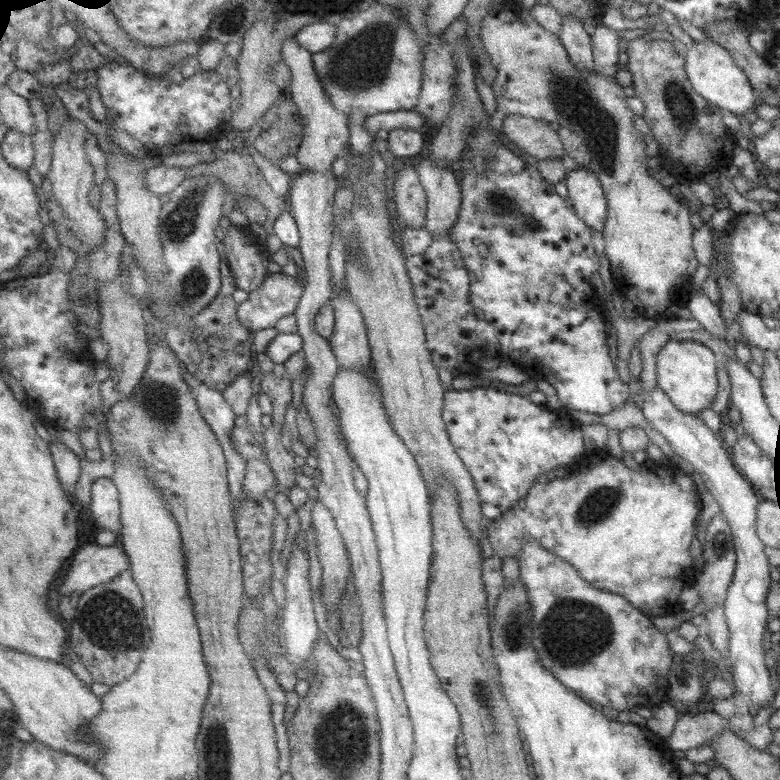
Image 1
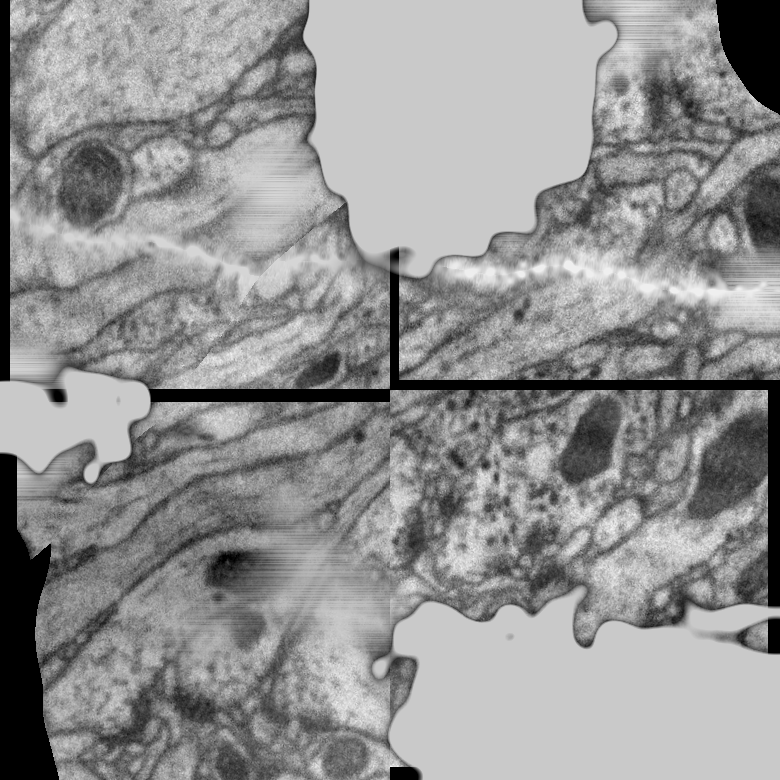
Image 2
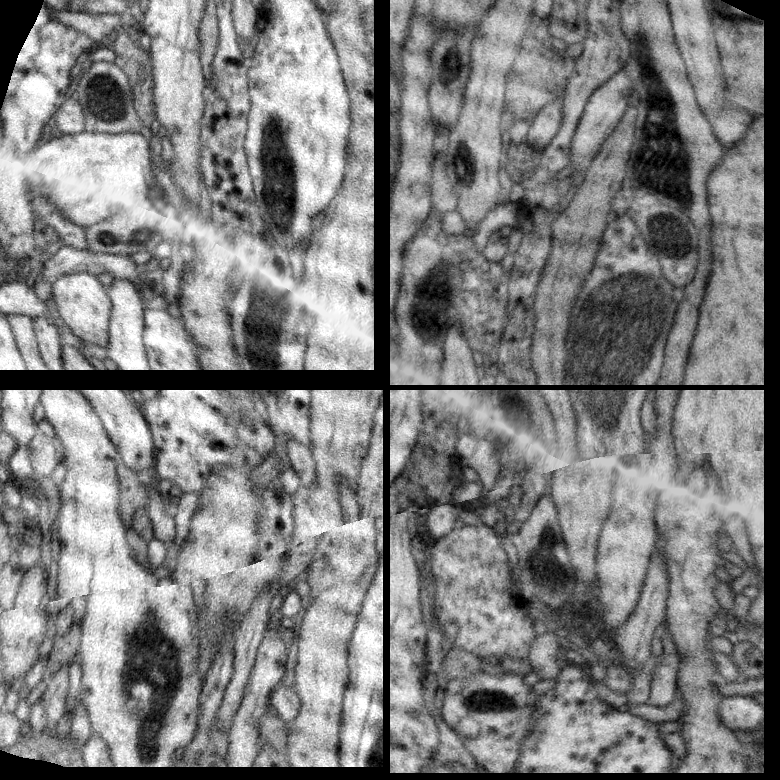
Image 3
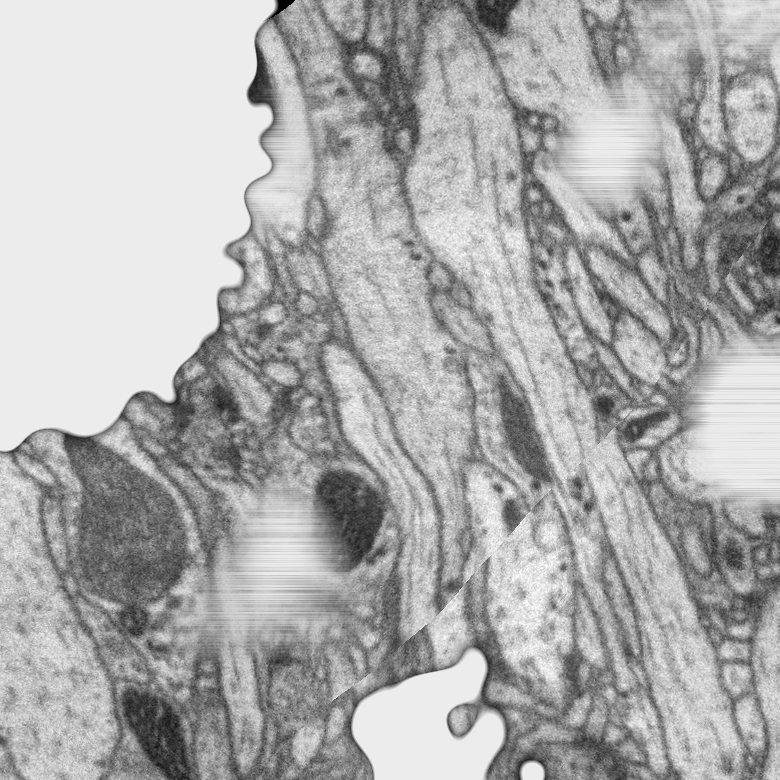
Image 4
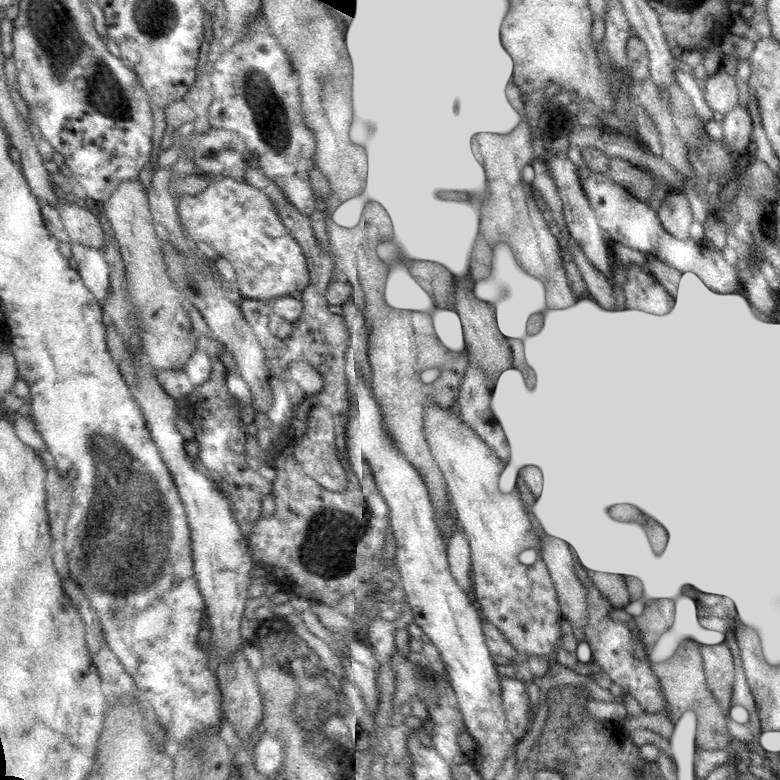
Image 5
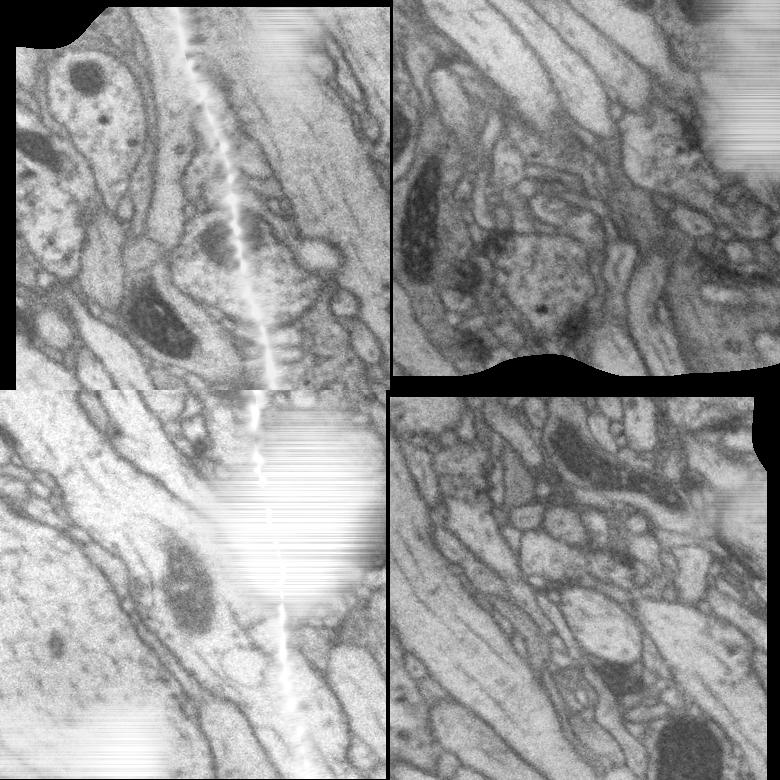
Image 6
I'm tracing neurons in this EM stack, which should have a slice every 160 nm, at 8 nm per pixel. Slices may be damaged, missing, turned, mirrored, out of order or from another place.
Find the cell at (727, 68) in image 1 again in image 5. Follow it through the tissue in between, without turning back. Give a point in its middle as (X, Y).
(772, 67)

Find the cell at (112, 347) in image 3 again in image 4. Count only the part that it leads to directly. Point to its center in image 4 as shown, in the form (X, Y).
(598, 322)

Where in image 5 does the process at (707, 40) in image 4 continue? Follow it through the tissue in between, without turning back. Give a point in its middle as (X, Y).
(720, 91)

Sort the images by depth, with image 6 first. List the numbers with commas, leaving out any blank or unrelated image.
6, 5, 4, 3, 2, 1

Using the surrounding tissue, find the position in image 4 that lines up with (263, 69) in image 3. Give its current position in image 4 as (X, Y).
(570, 628)

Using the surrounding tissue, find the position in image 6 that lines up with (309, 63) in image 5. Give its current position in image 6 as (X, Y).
(243, 57)

